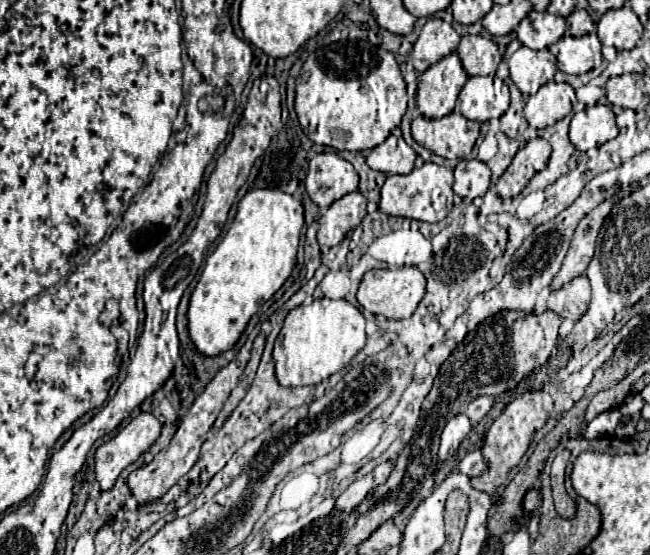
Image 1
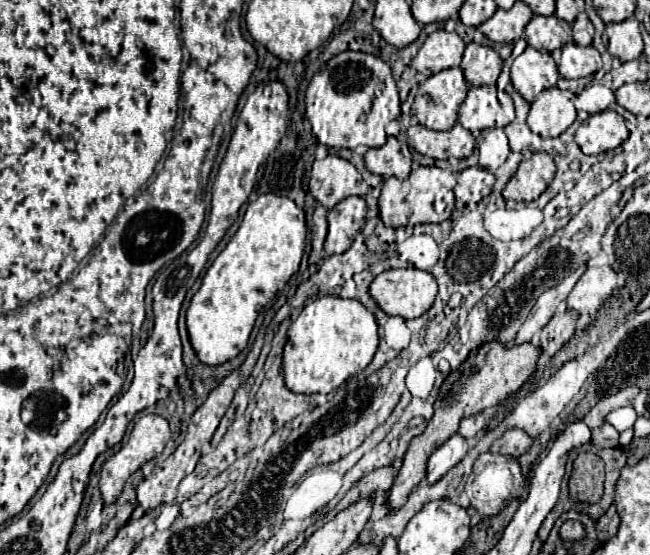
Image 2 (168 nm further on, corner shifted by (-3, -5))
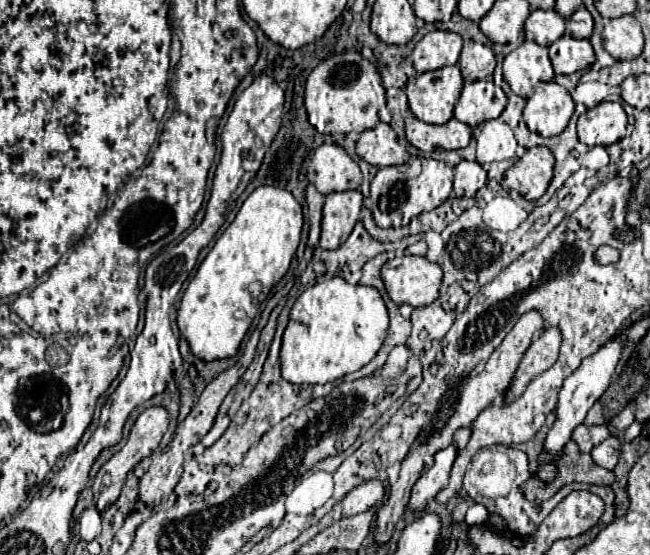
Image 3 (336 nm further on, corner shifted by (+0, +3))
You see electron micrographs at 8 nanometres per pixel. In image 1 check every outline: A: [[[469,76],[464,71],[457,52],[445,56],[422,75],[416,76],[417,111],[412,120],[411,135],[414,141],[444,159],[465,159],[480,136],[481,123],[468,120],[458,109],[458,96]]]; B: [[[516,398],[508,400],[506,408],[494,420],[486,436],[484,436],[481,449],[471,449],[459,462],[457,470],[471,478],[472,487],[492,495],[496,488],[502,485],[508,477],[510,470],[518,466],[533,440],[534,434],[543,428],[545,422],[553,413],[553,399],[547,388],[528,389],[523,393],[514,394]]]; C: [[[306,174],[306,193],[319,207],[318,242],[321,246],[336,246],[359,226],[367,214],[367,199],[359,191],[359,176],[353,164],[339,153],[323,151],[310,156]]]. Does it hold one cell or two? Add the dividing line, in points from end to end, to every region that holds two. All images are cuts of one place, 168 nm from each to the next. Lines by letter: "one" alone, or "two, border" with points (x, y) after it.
A: two, border (457, 108), (436, 119), (416, 114)
B: two, border (481, 449), (481, 453), (486, 461), (486, 469), (481, 475), (471, 479)
C: two, border (358, 191), (350, 191), (339, 197), (321, 212)

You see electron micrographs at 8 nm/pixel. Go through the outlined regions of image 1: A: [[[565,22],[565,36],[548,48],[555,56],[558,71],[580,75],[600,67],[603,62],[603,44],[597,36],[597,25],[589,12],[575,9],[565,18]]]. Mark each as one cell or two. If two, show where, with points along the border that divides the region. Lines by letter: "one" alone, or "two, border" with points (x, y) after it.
A: two, border (595, 32), (592, 31), (580, 36), (565, 35)

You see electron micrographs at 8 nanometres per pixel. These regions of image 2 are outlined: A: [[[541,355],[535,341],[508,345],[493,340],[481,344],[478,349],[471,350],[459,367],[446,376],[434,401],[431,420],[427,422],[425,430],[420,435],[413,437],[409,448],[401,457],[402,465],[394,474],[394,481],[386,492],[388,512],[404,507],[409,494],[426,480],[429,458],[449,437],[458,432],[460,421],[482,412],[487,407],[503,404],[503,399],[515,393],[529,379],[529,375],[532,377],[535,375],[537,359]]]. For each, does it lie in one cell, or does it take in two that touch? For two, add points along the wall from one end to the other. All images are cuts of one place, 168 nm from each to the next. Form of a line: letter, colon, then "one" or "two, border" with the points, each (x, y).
A: one

